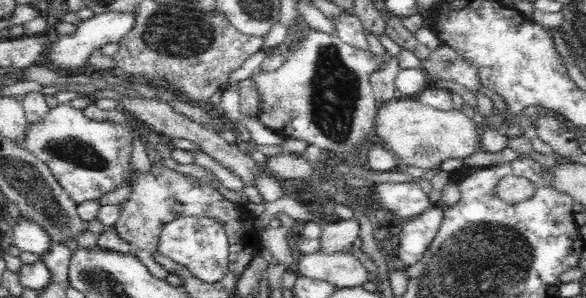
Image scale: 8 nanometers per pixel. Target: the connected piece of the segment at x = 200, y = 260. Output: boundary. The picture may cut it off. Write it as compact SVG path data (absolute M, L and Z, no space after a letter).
M186 216L171 221L162 229L158 251L172 261L186 266L205 282L218 281L227 270L230 242L226 231L214 219Z

